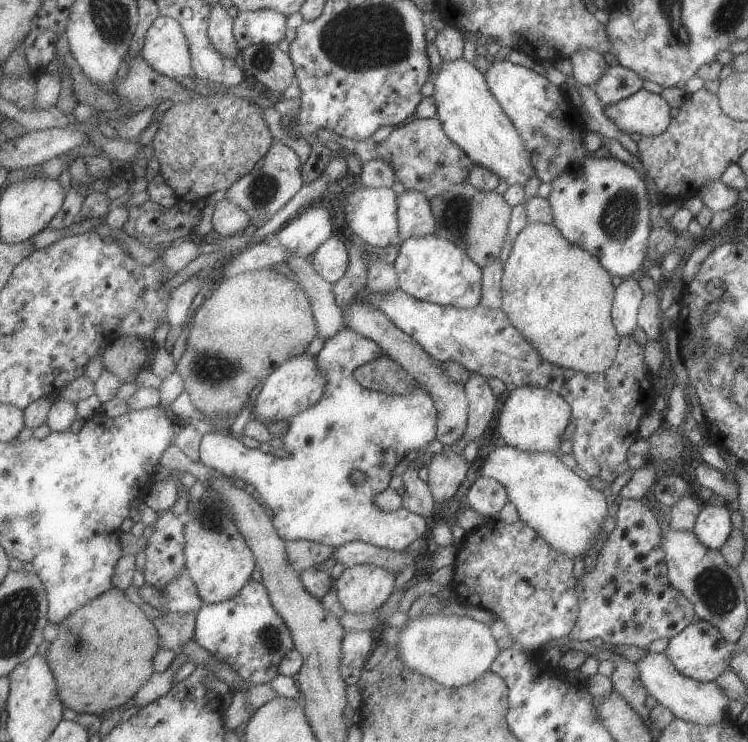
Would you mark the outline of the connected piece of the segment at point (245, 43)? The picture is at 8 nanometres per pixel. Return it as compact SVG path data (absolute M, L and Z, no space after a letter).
M272 9L241 12L235 19L235 34L242 50L262 43L277 45L286 40L288 16Z

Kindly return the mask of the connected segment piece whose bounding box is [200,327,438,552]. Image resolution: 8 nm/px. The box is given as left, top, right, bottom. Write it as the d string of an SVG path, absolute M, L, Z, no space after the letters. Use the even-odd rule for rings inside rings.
M350 327L344 328L340 334L325 341L323 349L317 355L320 366L330 373L324 400L289 420L289 431L282 440L285 450L291 456L281 459L269 452L250 450L231 432L212 432L204 435L200 447L200 462L204 470L214 468L234 480L240 478L252 484L275 517L279 533L287 541L309 540L334 547L364 541L394 552L406 550L426 532L428 526L425 518L406 511L405 508L396 512L384 512L375 503L375 496L388 488L388 482L393 477L392 470L398 466L398 462L407 458L410 452L426 451L428 443L436 438L437 408L434 397L418 382L416 388L406 396L384 394L366 388L356 378L356 371L380 356L384 356L384 351L375 340ZM356 470L366 473L367 479L361 484L352 480L352 474Z

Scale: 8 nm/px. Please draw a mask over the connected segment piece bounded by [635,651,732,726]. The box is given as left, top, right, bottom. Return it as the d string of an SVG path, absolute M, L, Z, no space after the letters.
M648 651L644 658L635 664L638 666L638 674L644 682L646 692L660 705L669 708L676 718L700 726L714 726L731 718L728 706L732 700L724 694L724 688L720 688L720 684L716 684L715 681L702 682L680 674L665 652Z

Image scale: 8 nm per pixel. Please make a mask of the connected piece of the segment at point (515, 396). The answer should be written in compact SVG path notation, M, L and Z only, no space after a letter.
M522 386L511 390L498 416L498 434L504 442L520 452L556 452L561 438L570 422L570 405L560 396L546 388Z

